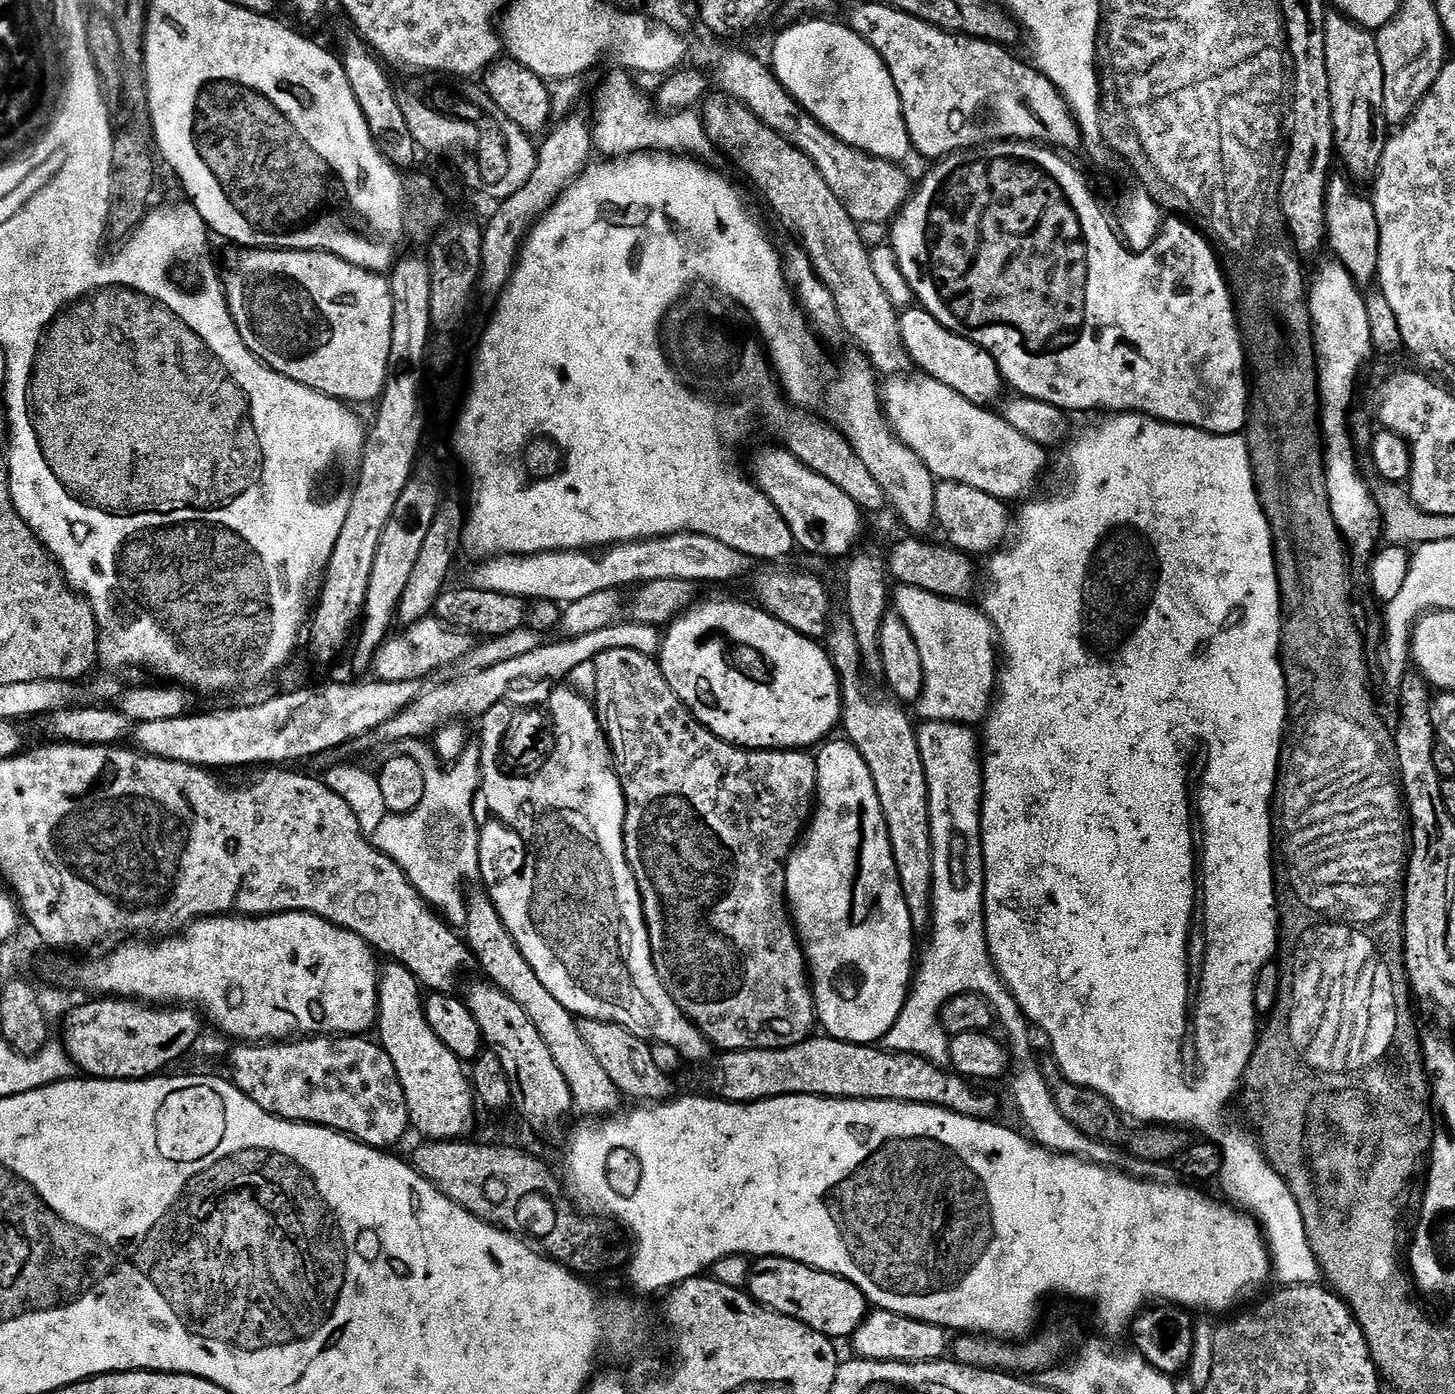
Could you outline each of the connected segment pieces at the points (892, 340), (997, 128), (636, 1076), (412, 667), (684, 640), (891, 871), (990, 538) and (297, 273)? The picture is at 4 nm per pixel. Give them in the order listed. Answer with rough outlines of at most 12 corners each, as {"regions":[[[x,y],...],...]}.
{"regions":[[[734,97],[706,134],[800,235],[873,372],[914,365],[861,229],[818,166]],[[879,2],[886,62],[911,147],[1081,147],[1064,95],[991,40]],[[626,1026],[577,1028],[614,1086],[632,1102],[664,1102],[673,1077],[652,1044]],[[431,614],[389,635],[370,672],[424,682],[459,665],[469,633]],[[701,599],[658,663],[703,728],[749,750],[837,731],[825,645]],[[814,756],[786,899],[819,1027],[883,1041],[914,929],[874,778]],[[966,482],[934,490],[936,524],[959,552],[987,557],[1009,539],[1005,501]],[[241,248],[228,309],[267,368],[379,401],[387,275]]]}

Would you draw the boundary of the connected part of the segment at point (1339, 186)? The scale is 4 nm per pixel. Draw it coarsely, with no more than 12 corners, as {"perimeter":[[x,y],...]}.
{"perimeter":[[1347,175],[1328,177],[1326,244],[1356,284],[1380,275],[1378,214]]}

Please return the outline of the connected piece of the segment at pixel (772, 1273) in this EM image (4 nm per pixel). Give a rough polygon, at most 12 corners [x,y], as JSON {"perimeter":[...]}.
{"perimeter":[[781,1256],[751,1265],[763,1308],[852,1337],[870,1301],[846,1278]]}

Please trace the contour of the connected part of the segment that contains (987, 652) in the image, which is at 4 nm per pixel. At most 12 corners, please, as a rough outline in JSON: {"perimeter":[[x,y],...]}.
{"perimeter":[[899,585],[922,654],[921,721],[976,726],[998,691],[998,637],[963,600]]}

